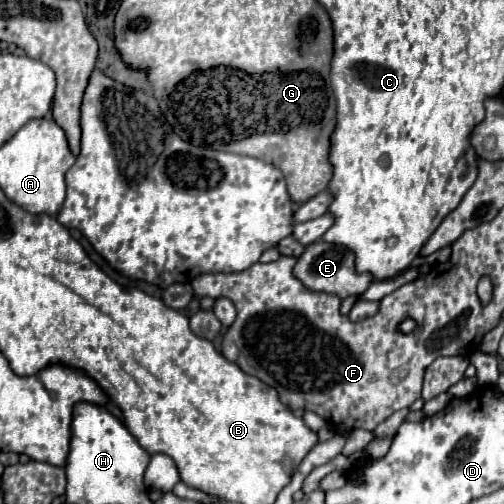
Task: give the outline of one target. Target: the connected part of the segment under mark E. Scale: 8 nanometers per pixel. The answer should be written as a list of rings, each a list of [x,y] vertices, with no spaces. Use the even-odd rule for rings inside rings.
[[[315,241],[309,247],[305,247],[303,255],[299,255],[293,267],[293,275],[309,291],[325,291],[325,293],[337,295],[339,299],[345,299],[349,295],[361,295],[371,283],[369,273],[363,273],[363,275],[355,273],[355,255],[349,249],[345,249],[343,245],[333,245],[325,241]]]

